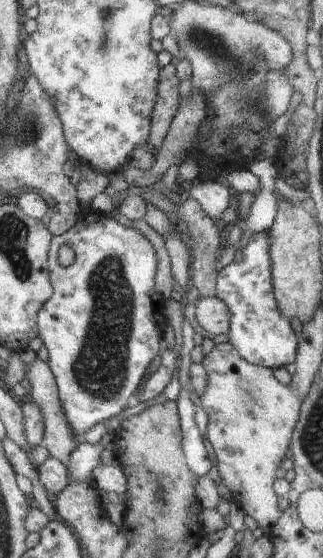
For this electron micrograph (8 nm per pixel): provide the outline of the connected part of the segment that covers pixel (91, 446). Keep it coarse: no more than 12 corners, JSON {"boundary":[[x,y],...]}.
{"boundary":[[82,440],[66,467],[80,481],[99,467],[104,446]]}

